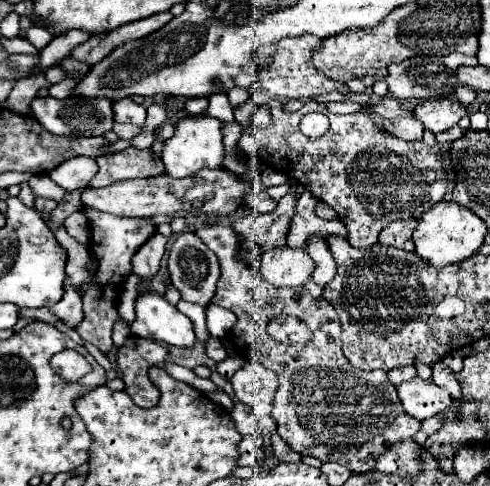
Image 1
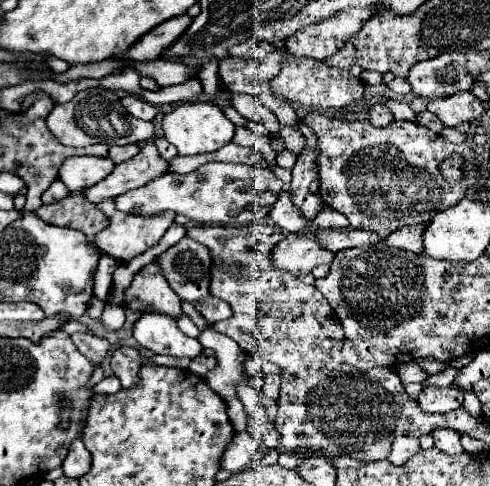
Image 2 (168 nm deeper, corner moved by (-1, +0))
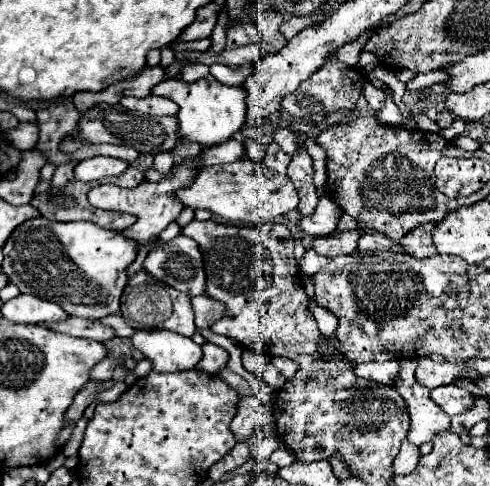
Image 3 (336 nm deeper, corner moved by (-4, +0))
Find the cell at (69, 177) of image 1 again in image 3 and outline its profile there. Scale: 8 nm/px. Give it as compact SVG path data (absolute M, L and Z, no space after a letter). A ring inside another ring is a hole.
M92 157L92 159L84 159L76 165L74 175L78 181L98 181L102 177L114 177L114 175L122 175L128 169L130 163L124 163L116 157Z

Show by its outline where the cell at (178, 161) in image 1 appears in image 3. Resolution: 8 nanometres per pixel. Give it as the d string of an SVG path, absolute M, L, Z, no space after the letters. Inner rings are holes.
M208 75L194 83L186 83L182 79L164 81L164 83L156 85L151 94L168 97L180 105L180 111L178 111L178 121L180 121L178 133L182 135L180 143L196 141L204 147L220 145L220 143L228 141L236 131L240 131L240 127L244 125L246 95L248 95L248 89L244 85L240 85L240 87L224 85L224 83L216 81L212 75Z

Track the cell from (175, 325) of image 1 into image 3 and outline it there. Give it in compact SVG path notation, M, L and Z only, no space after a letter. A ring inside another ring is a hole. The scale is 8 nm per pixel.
M136 331L132 345L152 363L156 373L176 373L194 369L202 359L202 347L192 339L172 331Z

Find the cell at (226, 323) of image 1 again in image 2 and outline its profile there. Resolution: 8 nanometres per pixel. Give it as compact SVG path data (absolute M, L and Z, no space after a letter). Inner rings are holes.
M213 295L197 303L197 311L207 319L207 323L219 323L231 317L231 307L223 299L217 299Z

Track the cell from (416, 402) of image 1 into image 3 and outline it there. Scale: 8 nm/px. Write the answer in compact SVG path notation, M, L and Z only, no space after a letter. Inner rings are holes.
M442 385L442 387L432 389L432 401L436 405L440 405L450 417L454 417L454 415L460 415L460 413L472 409L474 393L458 387L458 385Z

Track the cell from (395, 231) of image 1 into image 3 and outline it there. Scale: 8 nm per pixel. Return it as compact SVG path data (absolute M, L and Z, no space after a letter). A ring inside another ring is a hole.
M426 223L424 227L414 227L408 235L404 235L398 243L416 259L424 259L424 257L432 257L438 255L434 243L432 243L432 231L434 231L434 223Z

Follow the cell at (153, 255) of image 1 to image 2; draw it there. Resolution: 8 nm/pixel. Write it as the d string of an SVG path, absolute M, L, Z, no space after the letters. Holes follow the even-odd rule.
M151 261L133 277L131 287L125 291L125 307L137 309L141 313L161 311L177 317L181 313L181 299L161 275L159 263Z

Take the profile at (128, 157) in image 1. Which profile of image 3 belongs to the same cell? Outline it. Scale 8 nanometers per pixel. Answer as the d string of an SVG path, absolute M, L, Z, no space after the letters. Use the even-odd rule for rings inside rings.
M280 150L274 155L266 155L264 161L262 162L262 165L266 165L266 167L272 171L286 175L287 168L291 160L291 156Z

